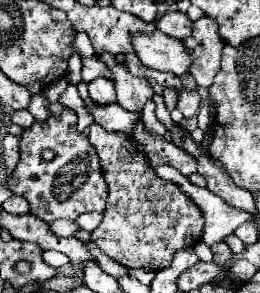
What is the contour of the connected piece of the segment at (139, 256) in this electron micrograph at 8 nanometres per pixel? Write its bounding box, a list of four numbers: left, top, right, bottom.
[88,123,204,271]

